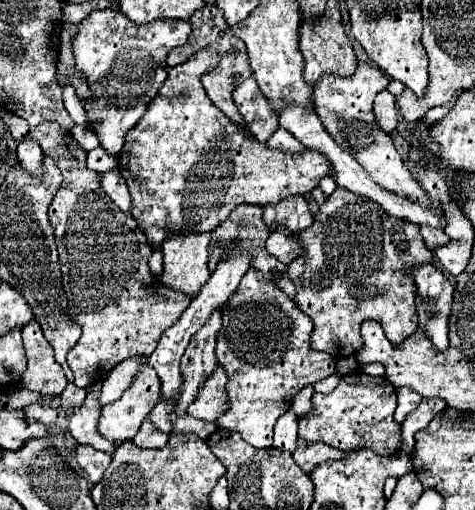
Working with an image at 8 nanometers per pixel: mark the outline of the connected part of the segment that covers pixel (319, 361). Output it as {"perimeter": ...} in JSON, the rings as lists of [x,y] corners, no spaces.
{"perimeter":[[[250,269],[244,275],[236,295],[232,295],[222,309],[222,329],[218,331],[216,341],[216,357],[228,373],[226,391],[230,397],[230,411],[216,421],[218,427],[240,433],[242,439],[246,439],[252,447],[272,447],[272,429],[278,417],[290,409],[296,393],[306,385],[312,385],[334,373],[336,359],[332,355],[312,351],[310,333],[312,319],[308,319],[308,315],[304,315],[290,297],[286,297],[256,269]]]}

